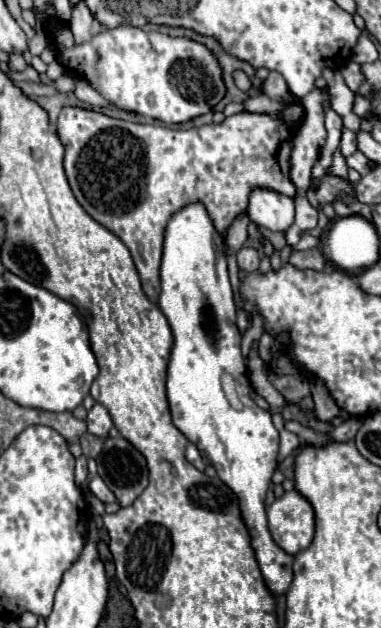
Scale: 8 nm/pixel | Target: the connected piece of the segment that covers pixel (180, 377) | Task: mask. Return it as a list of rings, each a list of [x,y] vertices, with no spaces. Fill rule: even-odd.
[[[190,202],[170,216],[164,232],[160,282],[162,294],[158,306],[174,334],[168,364],[168,402],[174,426],[200,448],[206,460],[222,466],[222,474],[218,476],[240,500],[240,510],[250,528],[264,580],[274,594],[284,594],[292,582],[294,558],[272,540],[264,508],[266,490],[276,470],[278,430],[272,424],[270,412],[256,406],[250,398],[246,358],[240,354],[242,336],[236,328],[236,306],[222,236],[216,232],[204,204]],[[222,372],[232,374],[236,394],[242,402],[240,408],[228,402],[222,390]]]

